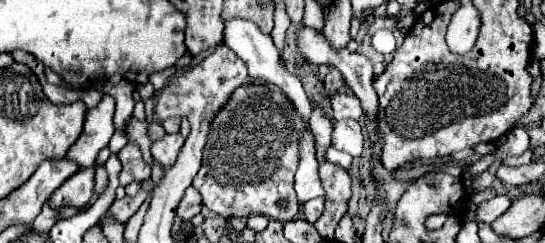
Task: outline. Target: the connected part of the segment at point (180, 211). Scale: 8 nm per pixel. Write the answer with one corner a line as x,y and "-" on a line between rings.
189,187
183,195
183,201
179,203
177,207
177,215
183,219
183,221
189,221
193,219
197,213
201,213
201,193
197,193
197,189

